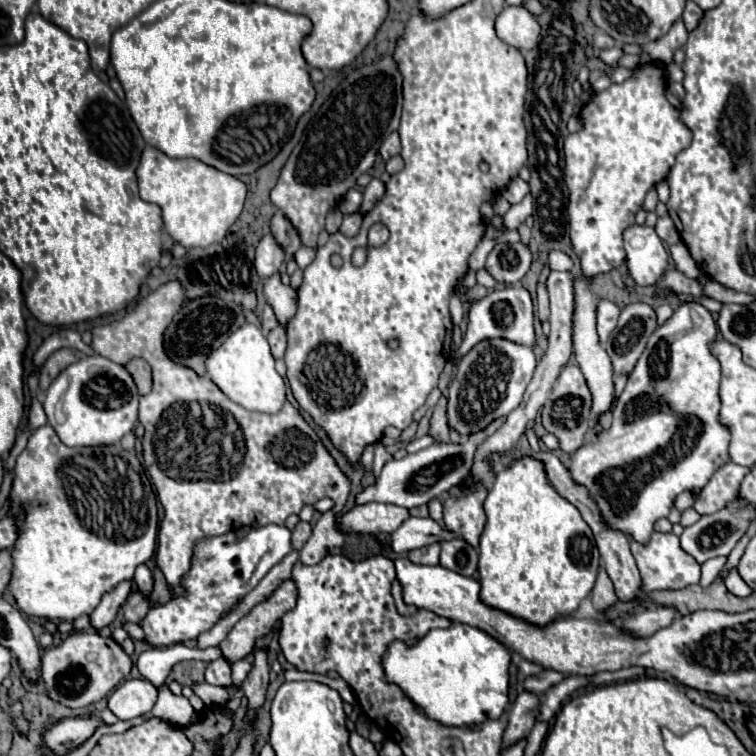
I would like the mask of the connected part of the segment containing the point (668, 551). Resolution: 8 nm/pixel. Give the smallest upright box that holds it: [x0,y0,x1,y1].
[630,532,702,592]

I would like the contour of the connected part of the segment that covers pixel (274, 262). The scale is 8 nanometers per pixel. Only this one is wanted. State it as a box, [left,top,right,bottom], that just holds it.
[254,232,286,278]

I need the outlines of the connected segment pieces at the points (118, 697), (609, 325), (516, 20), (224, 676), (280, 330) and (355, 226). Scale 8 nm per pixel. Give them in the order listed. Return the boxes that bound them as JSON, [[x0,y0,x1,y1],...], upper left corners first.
[[108,678,157,721],[596,300,620,344],[496,6,540,50],[206,658,232,686],[268,324,288,358],[340,214,362,236]]

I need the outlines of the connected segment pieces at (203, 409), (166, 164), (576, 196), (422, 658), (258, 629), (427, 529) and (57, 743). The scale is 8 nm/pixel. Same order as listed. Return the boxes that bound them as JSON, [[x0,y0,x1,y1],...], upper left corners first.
[[92,280,352,594],[138,146,248,248],[564,62,692,274],[382,624,510,726],[220,578,298,664],[392,516,456,554],[44,716,100,754]]

